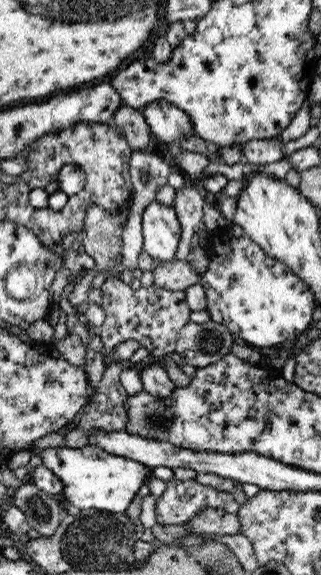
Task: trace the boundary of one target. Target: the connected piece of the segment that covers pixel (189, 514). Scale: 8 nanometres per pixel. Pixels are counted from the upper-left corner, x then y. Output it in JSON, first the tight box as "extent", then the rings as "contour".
{"extent":[156,478,239,525],"contour":[[[196,478],[167,481],[163,495],[157,498],[156,517],[160,525],[181,525],[191,521],[203,509],[223,509],[238,515],[239,503],[231,493],[203,485]]]}

